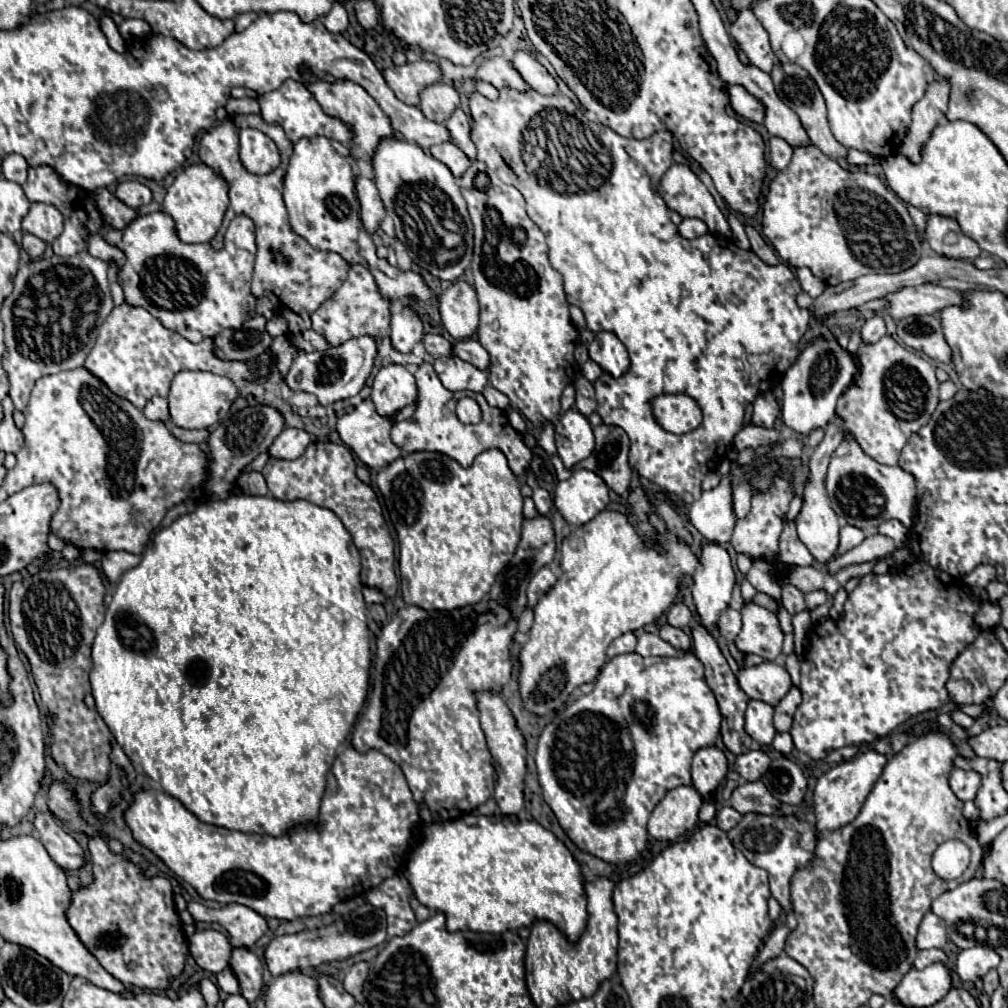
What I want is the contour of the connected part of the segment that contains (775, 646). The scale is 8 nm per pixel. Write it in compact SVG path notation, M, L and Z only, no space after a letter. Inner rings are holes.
M745 603L741 615L743 629L735 637L737 649L755 653L767 661L775 661L783 645L783 631L779 627L777 615L755 603Z

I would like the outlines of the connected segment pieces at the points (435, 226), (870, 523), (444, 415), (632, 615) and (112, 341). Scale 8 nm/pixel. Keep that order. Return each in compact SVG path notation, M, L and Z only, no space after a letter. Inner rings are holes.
M383 137L371 159L373 181L387 215L395 221L397 239L409 249L411 259L433 277L457 281L473 255L473 225L453 173L405 139Z
M845 435L841 445L833 451L827 477L827 495L833 511L845 519L845 523L859 529L879 527L887 519L899 519L905 527L913 525L915 517L915 479L901 467L881 465L863 453L859 443Z
M421 363L414 377L418 387L416 411L409 419L405 419L401 423L395 423L393 431L391 431L391 439L399 449L403 449L405 453L413 453L413 451L445 453L445 455L453 457L459 465L469 467L481 451L495 447L495 449L501 449L505 453L505 457L509 461L509 467L515 475L521 475L529 467L531 449L527 449L527 445L523 443L523 437L509 425L509 419L505 417L505 413L497 407L487 405L487 401L481 393L465 393L465 391L445 389L431 363ZM463 397L473 397L479 403L479 407L483 411L483 421L481 423L465 425L457 419L455 405Z
M601 511L593 521L585 523L563 539L563 575L559 577L555 587L535 605L535 623L529 631L529 641L519 653L519 693L531 713L545 715L553 709L559 709L575 687L595 681L597 673L607 661L605 651L609 643L623 633L635 631L659 619L671 607L675 595L679 593L683 573L695 571L697 557L693 553L693 547L677 539L677 535L667 529L665 521L659 515L649 513L647 519L655 529L655 539L639 535L637 525L629 519L629 515L621 511Z
M123 303L119 307L113 307L111 315L105 319L105 325L101 325L101 333L93 345L93 351L89 353L85 367L99 377L113 393L119 397L131 401L135 407L143 409L145 401L149 397L167 397L171 379L175 373L183 369L191 371L211 371L215 375L229 377L233 383L249 381L249 383L265 383L269 375L265 377L253 377L251 371L269 365L269 355L259 355L259 361L223 361L215 355L213 339L205 337L199 343L191 343L185 337L181 337L177 331L171 331L161 325L157 317L153 317L143 307L131 307L129 303Z

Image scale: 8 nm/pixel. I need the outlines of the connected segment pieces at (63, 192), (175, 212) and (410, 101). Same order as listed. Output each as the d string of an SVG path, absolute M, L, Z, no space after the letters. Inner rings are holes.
M39 165L39 167L29 167L27 181L23 183L23 191L29 201L43 201L43 203L53 203L65 217L65 231L51 243L55 255L59 257L71 257L81 251L87 251L87 241L91 235L103 237L111 227L103 221L97 203L95 203L95 193L81 189L77 185L67 183L61 179L61 175L49 167L49 165Z
M195 163L185 167L173 181L173 185L167 189L165 195L165 211L173 217L177 225L177 235L185 243L207 243L215 237L225 209L229 205L229 185L227 181L215 173L209 165L205 163Z
M415 61L405 65L395 65L383 73L387 85L393 89L395 97L407 105L419 105L419 93L443 79L439 63Z

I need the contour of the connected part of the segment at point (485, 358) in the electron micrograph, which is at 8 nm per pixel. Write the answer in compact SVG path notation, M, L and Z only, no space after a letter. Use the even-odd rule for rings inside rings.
M463 339L463 341L453 341L451 345L451 355L475 365L477 369L485 369L489 367L489 355L487 351L481 347L479 341L475 339Z

